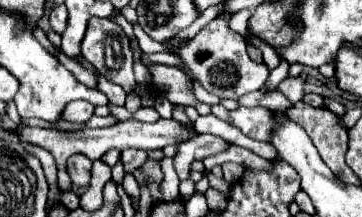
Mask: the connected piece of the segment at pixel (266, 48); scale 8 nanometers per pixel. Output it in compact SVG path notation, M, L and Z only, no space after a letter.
M252 38L249 43L257 46L257 48L263 52L263 62L265 62L265 66L267 66L269 70L273 70L273 68L277 68L277 66L279 66L279 62L281 62L281 60L279 60L279 56L277 56L275 48L271 48L269 44L259 42L258 38Z

